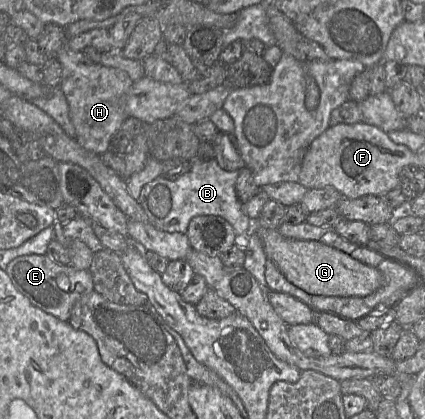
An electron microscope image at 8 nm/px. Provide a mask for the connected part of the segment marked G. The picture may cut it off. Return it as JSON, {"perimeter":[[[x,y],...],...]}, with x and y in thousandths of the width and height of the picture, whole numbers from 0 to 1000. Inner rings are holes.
{"perimeter":[[[607,547],[628,618],[635,618],[673,666],[736,704],[859,709],[901,678],[899,652],[880,637],[831,618],[824,609],[751,575],[689,573],[666,566],[652,547]]]}

